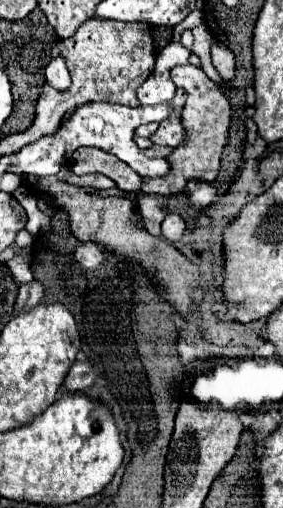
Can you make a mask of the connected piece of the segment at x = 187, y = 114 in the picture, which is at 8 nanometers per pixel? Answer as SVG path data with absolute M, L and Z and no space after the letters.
M178 65L170 71L170 79L176 87L186 89L188 101L181 113L181 121L186 129L186 141L174 149L172 155L168 155L170 173L166 177L158 179L144 179L142 191L144 193L162 193L162 195L174 195L184 191L184 185L188 181L214 181L220 171L220 153L228 141L228 127L230 127L230 103L224 97L222 87L218 87L214 81L206 77L206 73L200 67L194 65Z

